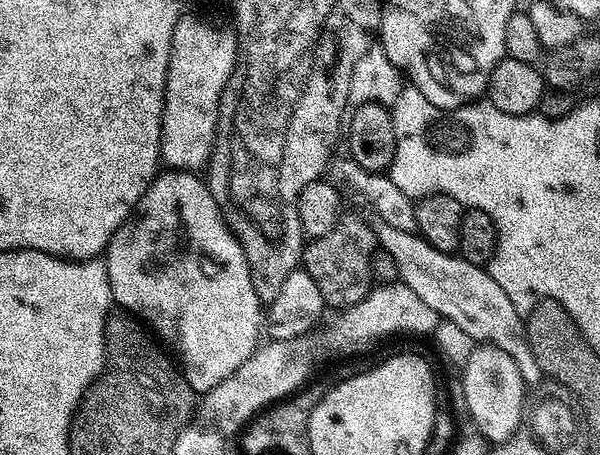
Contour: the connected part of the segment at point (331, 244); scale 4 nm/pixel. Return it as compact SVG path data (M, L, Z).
M339 218L331 232L309 240L302 249L301 270L316 281L327 308L345 309L356 305L372 290L370 262L376 250L376 231L362 219Z

